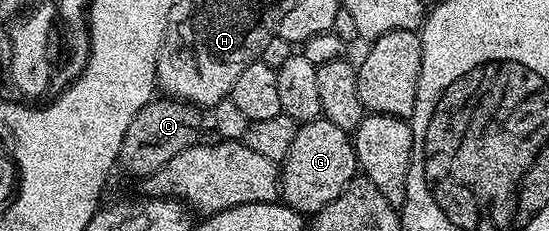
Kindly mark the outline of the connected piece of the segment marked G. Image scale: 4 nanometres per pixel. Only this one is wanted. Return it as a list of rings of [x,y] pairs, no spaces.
[[[322,115],[316,121],[304,121],[299,125],[287,158],[281,162],[282,204],[304,215],[320,213],[344,193],[350,181],[355,180],[358,169],[355,143],[348,130],[337,127],[337,123]]]

